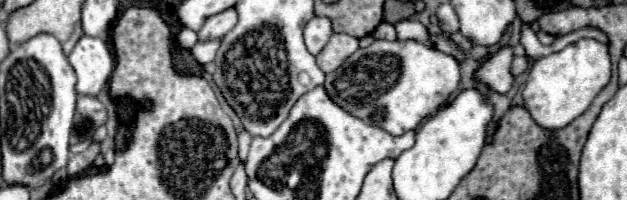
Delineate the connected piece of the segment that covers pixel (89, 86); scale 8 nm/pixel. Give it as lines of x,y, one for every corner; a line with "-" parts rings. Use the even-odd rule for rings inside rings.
82,36
68,56
76,72
76,92
96,96
110,80
114,70
114,58
104,40

